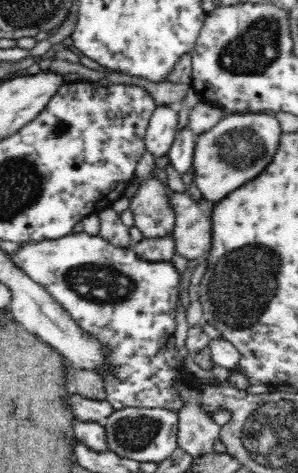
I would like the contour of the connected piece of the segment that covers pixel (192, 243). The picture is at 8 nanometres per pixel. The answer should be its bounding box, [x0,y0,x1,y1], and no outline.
[165,188,214,261]

